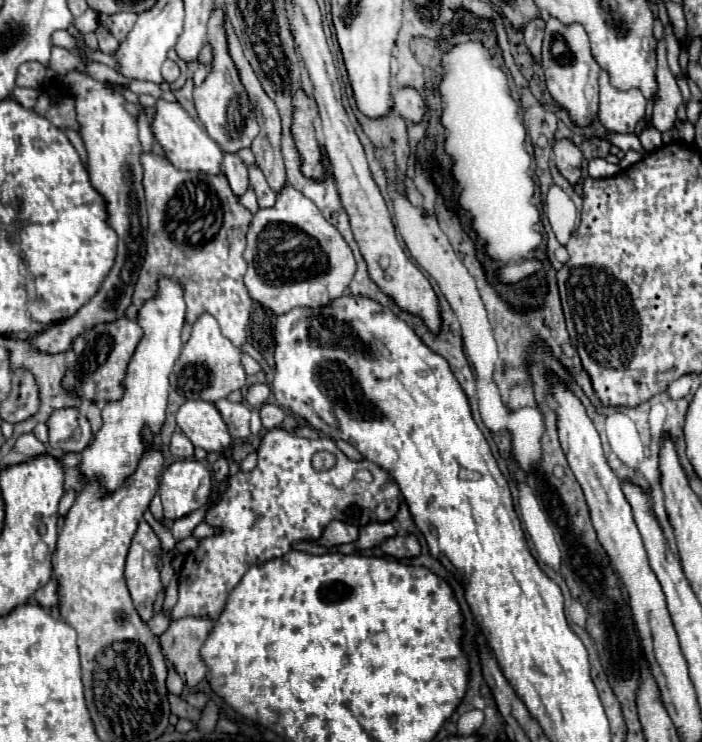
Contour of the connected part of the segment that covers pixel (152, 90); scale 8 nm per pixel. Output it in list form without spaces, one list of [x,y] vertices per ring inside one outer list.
[[[129,82],[129,86],[131,86],[131,91],[135,92],[135,94],[151,94],[155,98],[157,98],[157,94],[161,94],[161,98],[165,96],[165,92],[159,86],[151,84],[151,82]]]

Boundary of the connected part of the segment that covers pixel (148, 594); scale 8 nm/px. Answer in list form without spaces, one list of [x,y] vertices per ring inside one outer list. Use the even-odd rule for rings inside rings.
[[[141,520],[129,548],[125,564],[125,580],[133,604],[143,622],[151,620],[153,602],[161,592],[161,582],[159,582],[161,568],[163,568],[161,542],[155,530],[145,520]]]

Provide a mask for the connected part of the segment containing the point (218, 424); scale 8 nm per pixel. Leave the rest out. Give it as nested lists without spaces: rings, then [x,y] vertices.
[[[187,400],[177,412],[177,424],[183,434],[207,452],[223,452],[231,446],[227,424],[215,404],[205,400]]]

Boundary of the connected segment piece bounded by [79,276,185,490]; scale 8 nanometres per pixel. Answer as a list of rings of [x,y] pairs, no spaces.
[[[159,278],[157,292],[143,302],[137,312],[137,322],[143,328],[143,338],[129,362],[125,378],[125,394],[119,402],[107,402],[103,406],[103,426],[95,434],[95,440],[81,452],[81,472],[85,478],[101,478],[107,490],[115,490],[123,480],[133,474],[141,454],[145,452],[141,430],[149,424],[153,434],[161,432],[167,408],[169,374],[179,358],[181,330],[185,324],[185,300],[183,288],[173,278]]]

